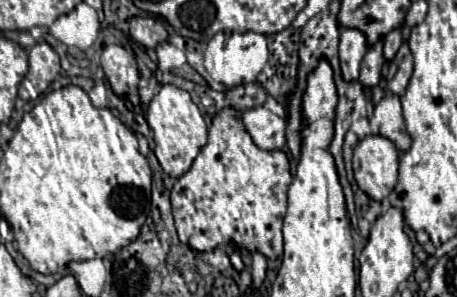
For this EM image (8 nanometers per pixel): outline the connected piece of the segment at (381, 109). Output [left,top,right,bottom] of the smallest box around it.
[370,94,410,152]

